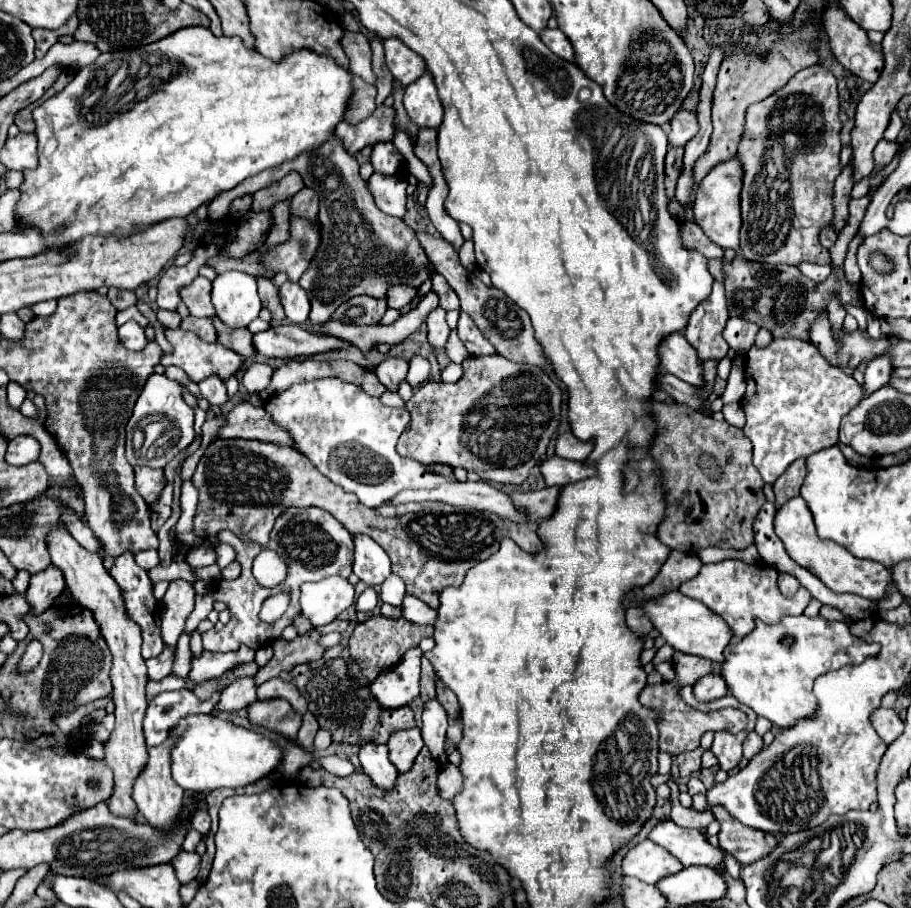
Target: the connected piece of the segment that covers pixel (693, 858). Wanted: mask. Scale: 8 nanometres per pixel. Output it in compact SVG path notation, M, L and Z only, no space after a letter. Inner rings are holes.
M665 820L655 824L655 828L647 836L655 844L663 846L669 854L673 854L683 866L693 864L705 864L705 866L717 866L723 860L721 848L709 844L705 836L701 836L699 830L677 826L673 820Z

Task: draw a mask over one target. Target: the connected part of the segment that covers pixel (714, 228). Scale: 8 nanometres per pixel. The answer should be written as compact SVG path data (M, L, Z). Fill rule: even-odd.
M739 158L725 160L717 164L699 184L693 214L695 222L701 226L701 230L709 236L711 242L715 242L721 248L733 248L739 252L741 230L741 182L743 182L743 162Z

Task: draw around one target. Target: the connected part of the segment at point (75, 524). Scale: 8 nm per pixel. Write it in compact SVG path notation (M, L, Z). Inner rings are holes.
M65 510L63 522L67 524L71 536L73 536L81 546L85 546L85 548L87 548L89 552L93 552L93 554L99 554L99 556L103 554L103 548L101 548L101 544L99 544L101 540L97 540L95 534L93 534L93 530L89 530L89 526L85 526L83 520L75 518L75 514L73 514L71 510Z

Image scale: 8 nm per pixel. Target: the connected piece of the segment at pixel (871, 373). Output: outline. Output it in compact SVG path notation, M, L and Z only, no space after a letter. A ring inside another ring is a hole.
M885 352L877 358L873 358L867 368L865 368L865 390L871 394L875 390L879 390L881 386L885 386L889 382L889 372L891 372L891 354Z

